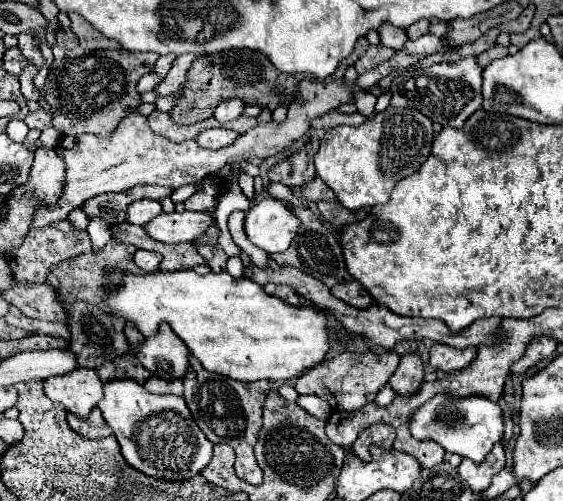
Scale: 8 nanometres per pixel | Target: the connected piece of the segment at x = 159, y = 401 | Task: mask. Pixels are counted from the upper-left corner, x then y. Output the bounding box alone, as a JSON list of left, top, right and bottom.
[97,378,213,480]

